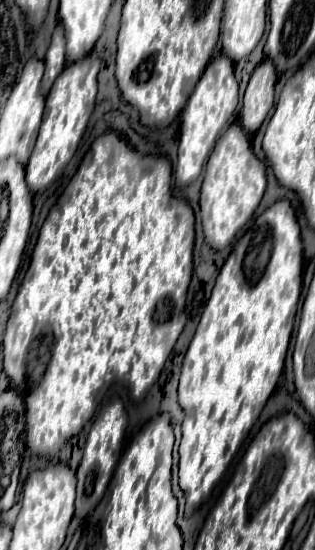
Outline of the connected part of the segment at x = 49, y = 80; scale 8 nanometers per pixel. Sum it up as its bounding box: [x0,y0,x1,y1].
[41,23,65,95]

